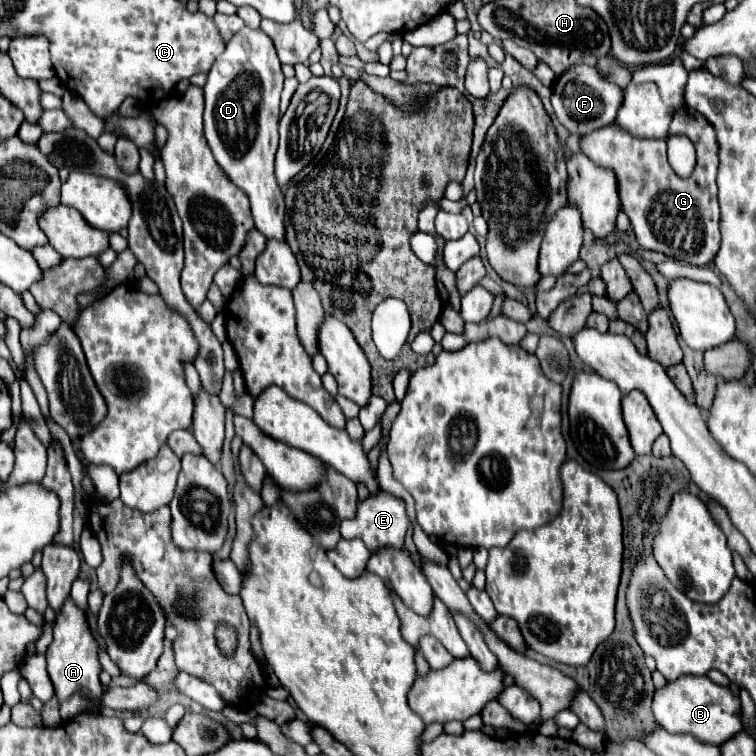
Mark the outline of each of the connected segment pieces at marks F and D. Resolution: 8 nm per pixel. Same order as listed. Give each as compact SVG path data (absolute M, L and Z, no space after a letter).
M572 65L562 75L556 77L552 85L552 107L558 121L574 135L586 135L604 125L612 125L616 111L622 101L622 89L606 81L596 67L590 65Z
M240 29L224 53L212 63L204 85L204 135L226 175L248 193L256 229L266 239L284 239L284 195L274 177L274 157L278 149L280 93L284 73L272 45L262 29Z

